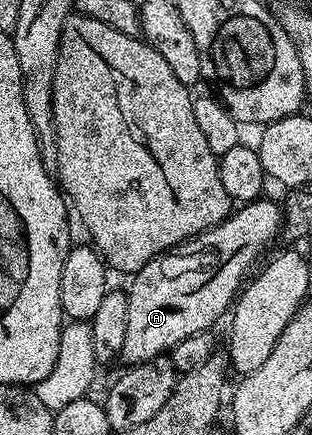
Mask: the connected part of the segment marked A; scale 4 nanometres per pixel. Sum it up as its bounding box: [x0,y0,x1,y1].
[121,198,282,364]

